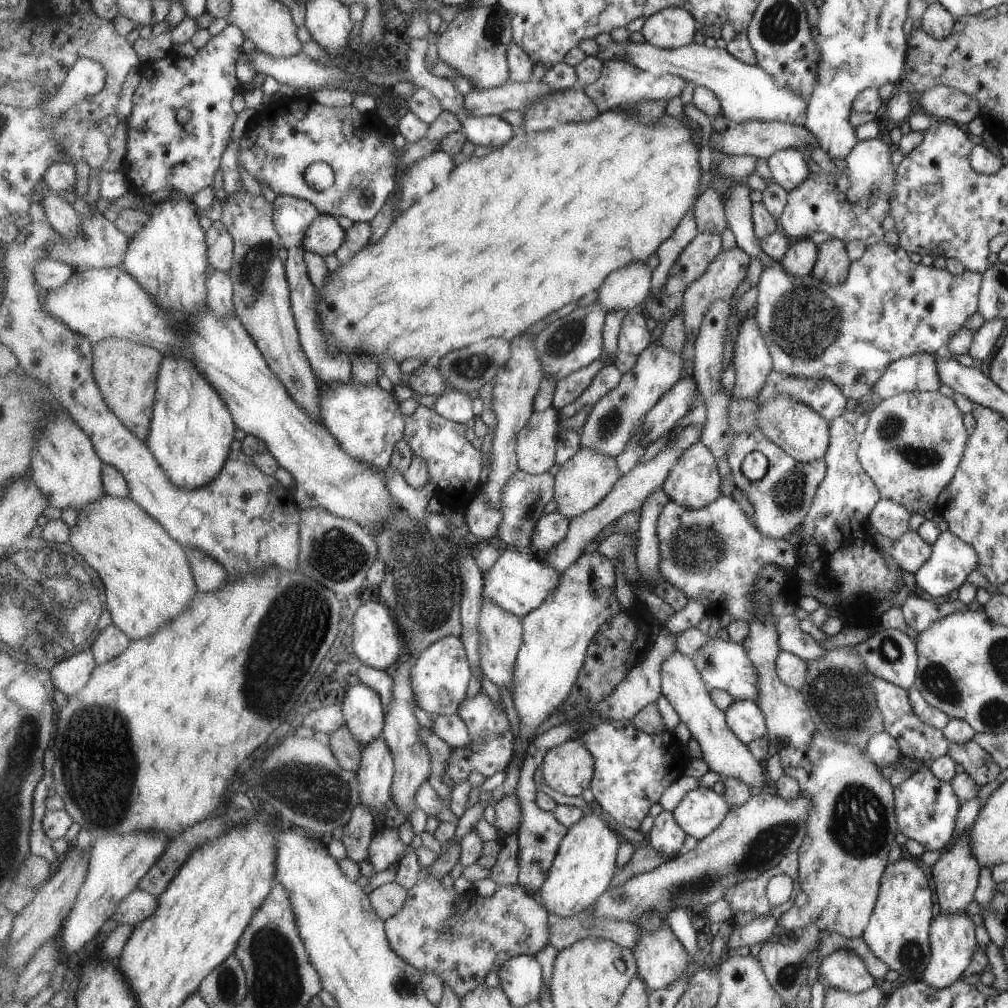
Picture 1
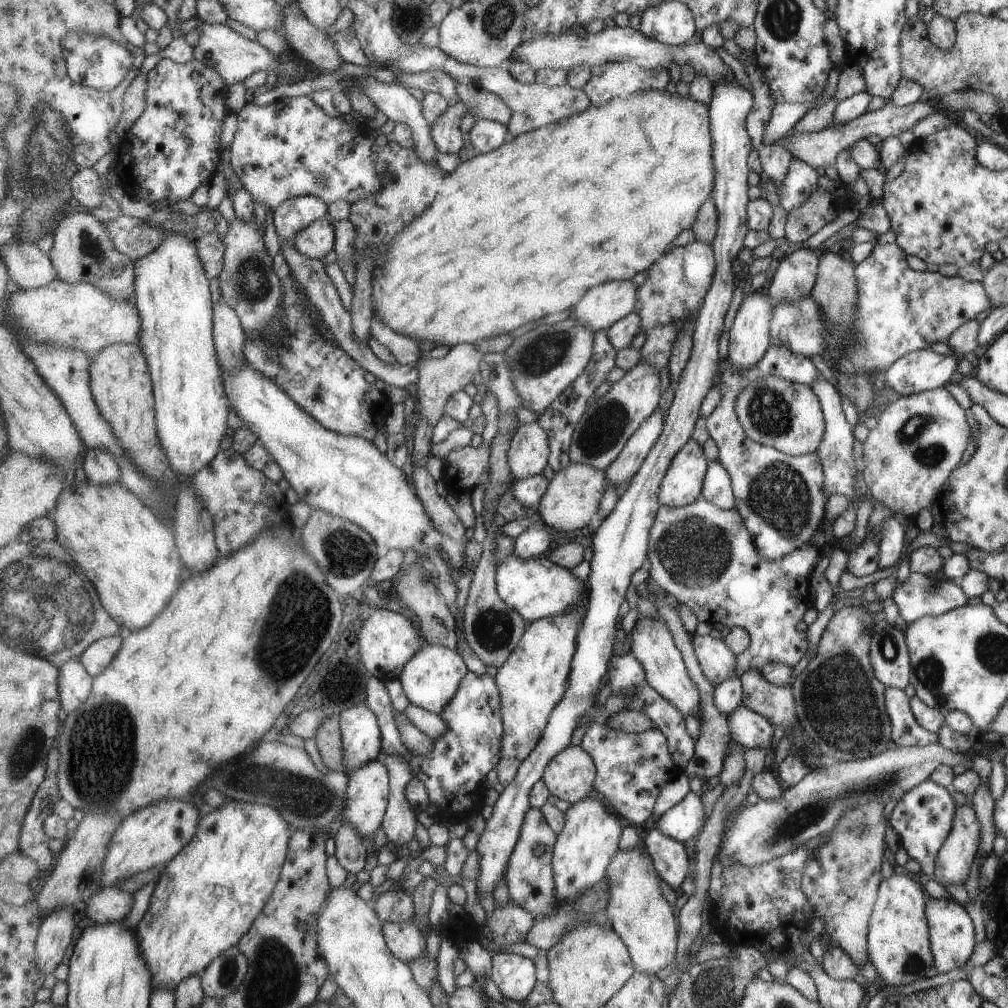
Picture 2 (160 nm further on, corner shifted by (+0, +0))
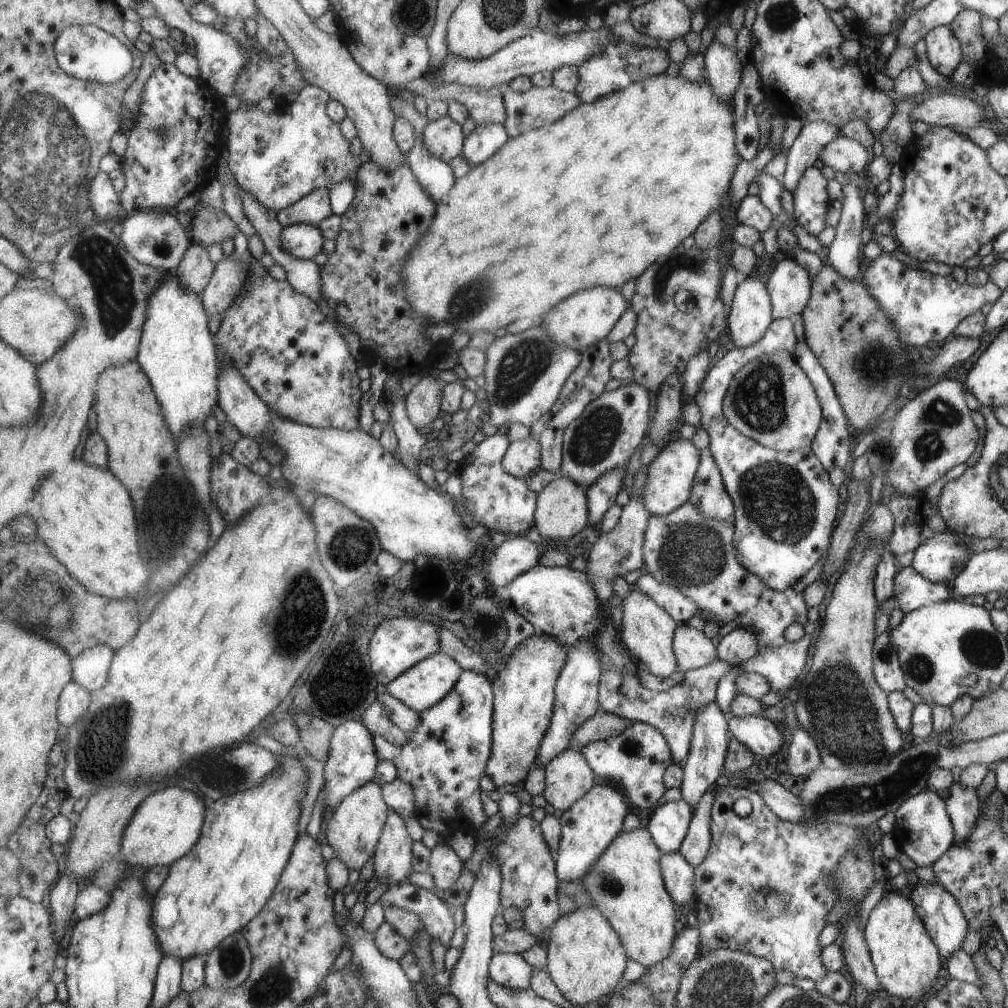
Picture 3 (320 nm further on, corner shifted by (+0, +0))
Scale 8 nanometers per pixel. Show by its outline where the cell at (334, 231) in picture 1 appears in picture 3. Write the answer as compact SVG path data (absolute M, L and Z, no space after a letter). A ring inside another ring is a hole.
M306 223L286 226L282 232L283 248L298 259L311 259L320 252L325 239L318 226Z

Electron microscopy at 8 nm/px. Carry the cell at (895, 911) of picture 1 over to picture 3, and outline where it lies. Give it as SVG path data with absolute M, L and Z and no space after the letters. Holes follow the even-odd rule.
M889 891L877 902L870 912L865 924L865 942L870 951L870 957L874 965L875 974L878 975L881 986L891 995L901 1000L911 998L917 990L928 988L937 980L937 970L941 968L938 947L930 938L925 924L918 917L913 903L907 897L906 892Z

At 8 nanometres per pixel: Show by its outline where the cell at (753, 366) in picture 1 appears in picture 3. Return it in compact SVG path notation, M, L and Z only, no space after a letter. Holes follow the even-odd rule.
M746 276L737 284L728 318L728 330L736 348L745 349L761 341L772 320L771 297L766 282L755 276Z

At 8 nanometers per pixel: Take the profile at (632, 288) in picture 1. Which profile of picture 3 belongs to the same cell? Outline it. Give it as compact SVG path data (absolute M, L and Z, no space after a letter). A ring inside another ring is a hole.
M602 286L591 287L587 290L581 289L577 291L577 294L573 294L571 298L563 300L559 306L551 308L545 314L541 327L546 329L555 342L583 352L603 339L607 340L609 333L616 327L617 322L630 305L625 300L625 296L621 294L620 289Z

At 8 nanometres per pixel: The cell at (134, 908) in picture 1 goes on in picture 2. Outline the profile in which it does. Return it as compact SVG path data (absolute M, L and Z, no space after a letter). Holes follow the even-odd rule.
M110 886L97 891L89 898L85 912L99 924L123 921L128 917L133 903L134 894L117 886Z

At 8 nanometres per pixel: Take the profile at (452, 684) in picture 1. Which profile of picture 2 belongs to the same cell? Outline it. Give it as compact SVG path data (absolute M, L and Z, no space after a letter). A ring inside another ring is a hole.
M427 644L406 664L399 680L411 703L441 715L458 693L462 680L468 672L467 664L459 652L445 645Z

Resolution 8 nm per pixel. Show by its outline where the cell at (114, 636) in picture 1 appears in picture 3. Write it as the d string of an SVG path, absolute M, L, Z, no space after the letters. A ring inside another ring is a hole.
M95 645L85 649L73 662L72 680L83 685L92 694L101 690L110 681L110 666L116 650L109 645Z

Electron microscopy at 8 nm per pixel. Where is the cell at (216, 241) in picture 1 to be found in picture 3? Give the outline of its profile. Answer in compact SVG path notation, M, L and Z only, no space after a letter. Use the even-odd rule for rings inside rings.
M193 243L181 264L177 268L178 276L182 279L182 286L187 291L203 292L211 282L217 264L211 262L209 248L200 243Z

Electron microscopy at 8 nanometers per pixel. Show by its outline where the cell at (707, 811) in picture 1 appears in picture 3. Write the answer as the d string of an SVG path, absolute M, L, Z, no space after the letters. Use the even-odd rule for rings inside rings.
M683 798L679 802L666 802L657 806L646 817L646 825L651 831L657 846L664 853L677 853L683 846L683 841L690 832L690 826L694 817L693 807Z

